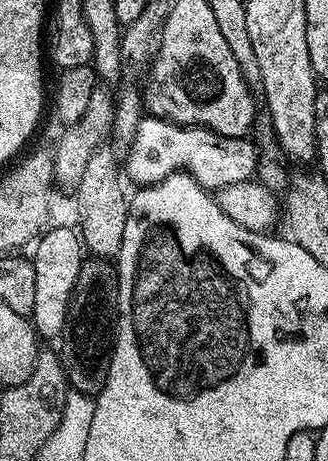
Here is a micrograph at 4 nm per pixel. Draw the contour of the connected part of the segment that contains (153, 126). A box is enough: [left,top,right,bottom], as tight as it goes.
[125,115,261,191]

